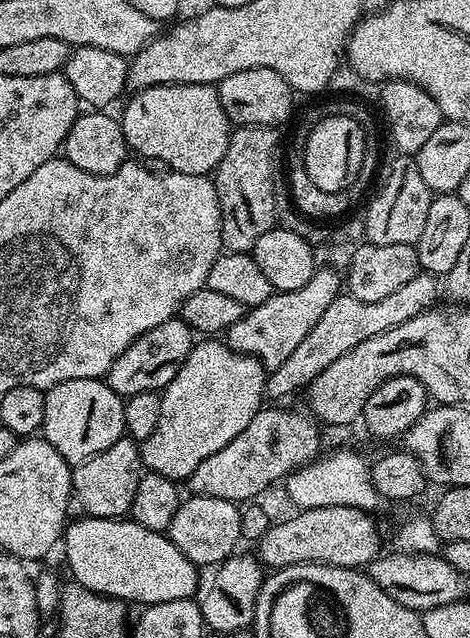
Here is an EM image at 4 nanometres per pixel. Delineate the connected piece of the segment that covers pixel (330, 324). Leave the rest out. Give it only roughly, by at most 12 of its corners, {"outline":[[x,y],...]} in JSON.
{"outline":[[421,273],[382,301],[340,294],[267,376],[284,401],[350,353],[437,302]]}

